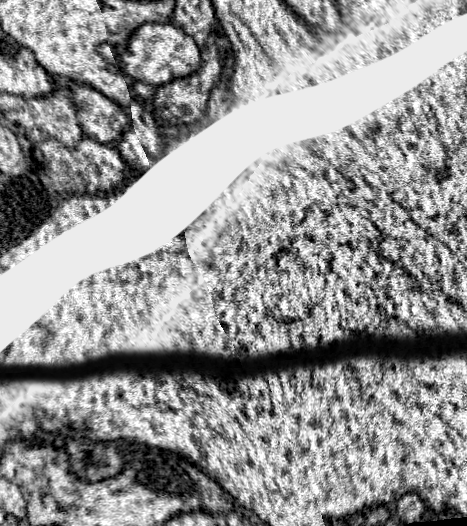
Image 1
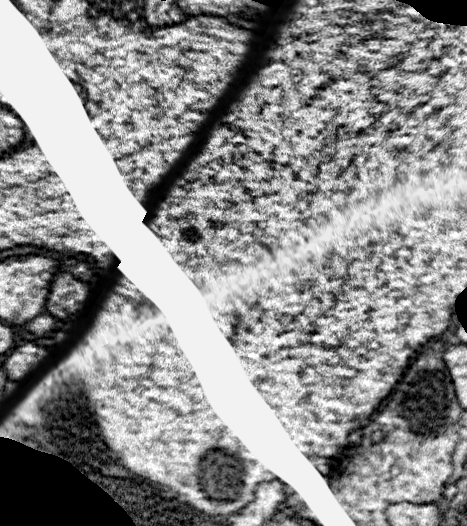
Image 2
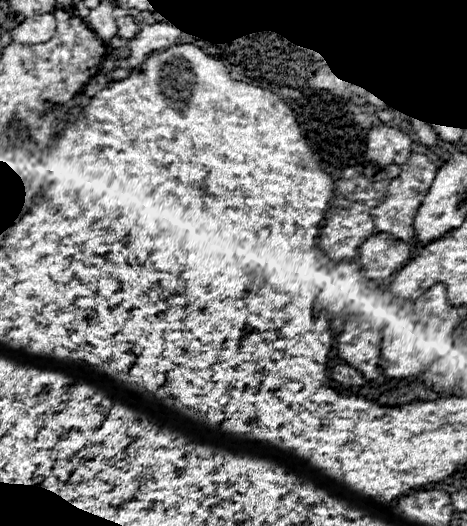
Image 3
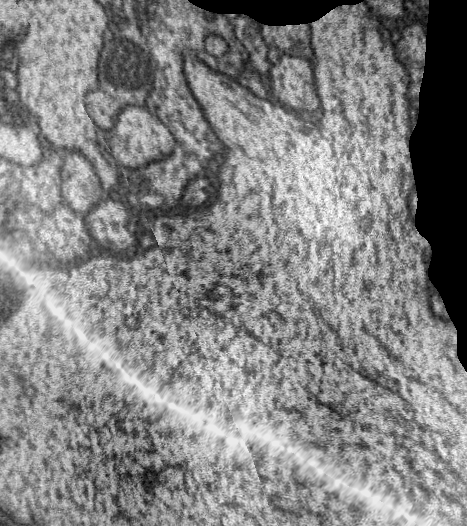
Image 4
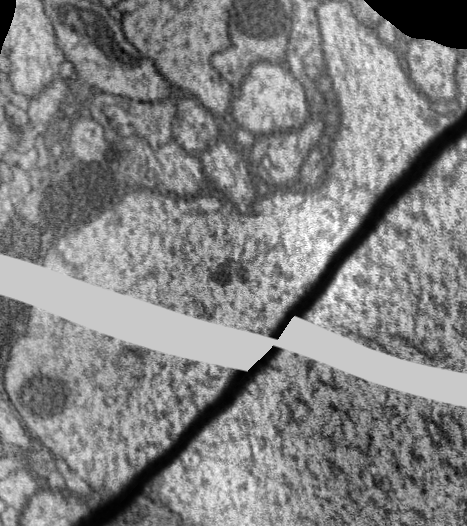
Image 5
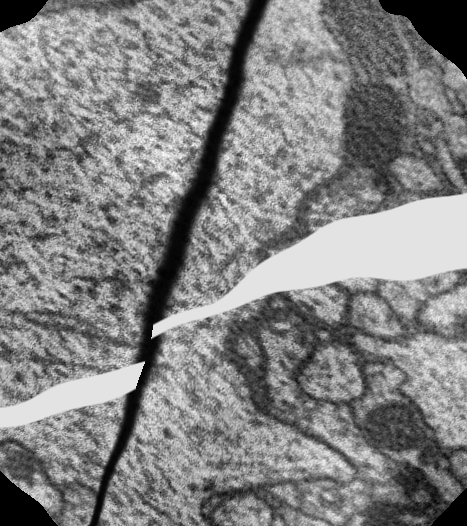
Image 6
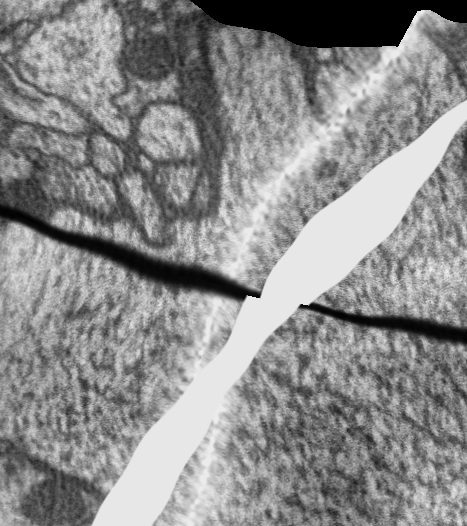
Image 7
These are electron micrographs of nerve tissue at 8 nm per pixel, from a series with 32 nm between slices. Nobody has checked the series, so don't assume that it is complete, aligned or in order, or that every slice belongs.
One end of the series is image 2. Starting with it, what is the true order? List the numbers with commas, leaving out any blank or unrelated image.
2, 7, 3, 5, 1, 6, 4

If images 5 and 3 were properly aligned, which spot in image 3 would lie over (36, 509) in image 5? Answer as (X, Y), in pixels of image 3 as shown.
(82, 36)

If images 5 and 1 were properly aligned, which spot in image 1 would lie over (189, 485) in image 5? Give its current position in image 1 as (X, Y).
(236, 462)

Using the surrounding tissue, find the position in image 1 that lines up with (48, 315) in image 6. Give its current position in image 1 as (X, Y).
(431, 294)

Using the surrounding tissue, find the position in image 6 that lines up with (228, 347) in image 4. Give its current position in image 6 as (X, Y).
(151, 249)

